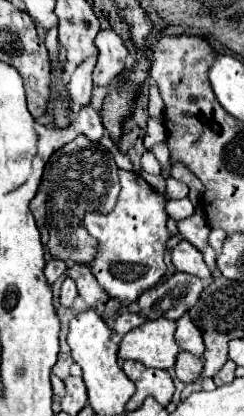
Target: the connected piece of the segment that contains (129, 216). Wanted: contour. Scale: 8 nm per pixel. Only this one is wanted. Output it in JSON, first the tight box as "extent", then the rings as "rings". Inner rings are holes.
{"extent":[82,171,170,305],"rings":[[[120,171],[120,185],[122,189],[116,207],[106,215],[88,211],[82,225],[98,241],[98,253],[88,263],[90,271],[112,299],[130,305],[162,279],[166,271],[164,253],[170,231],[166,227],[168,215],[164,209],[164,195],[156,193],[138,173],[132,171]]]}

